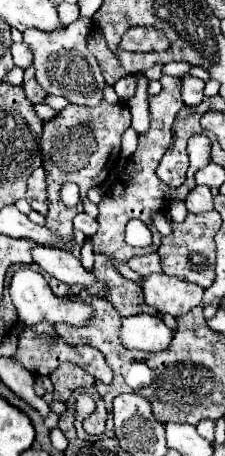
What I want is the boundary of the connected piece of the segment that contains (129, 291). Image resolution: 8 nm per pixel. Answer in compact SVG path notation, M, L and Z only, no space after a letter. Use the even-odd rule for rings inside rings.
M96 254L94 276L110 288L108 300L112 302L112 306L118 310L120 316L126 318L126 316L134 316L134 314L154 314L154 316L158 314L152 306L144 304L142 288L136 282L124 278L112 264L110 256Z

